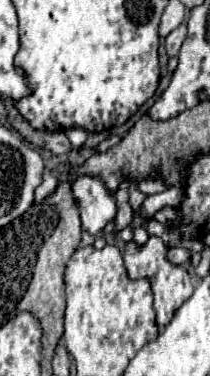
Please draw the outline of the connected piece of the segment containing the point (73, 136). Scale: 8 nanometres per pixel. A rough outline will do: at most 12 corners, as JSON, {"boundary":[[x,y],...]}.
{"boundary":[[84,129],[68,131],[72,149],[80,149],[88,139]]}

